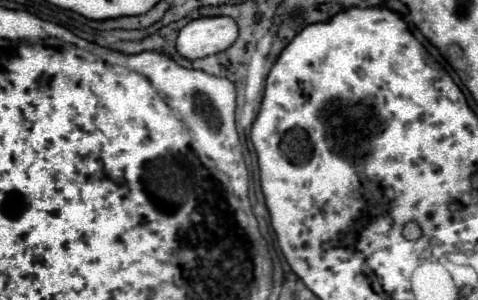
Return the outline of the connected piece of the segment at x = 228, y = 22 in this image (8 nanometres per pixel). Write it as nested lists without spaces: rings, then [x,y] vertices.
[[[200,17],[180,29],[176,49],[182,57],[198,59],[228,49],[238,37],[232,17]]]

